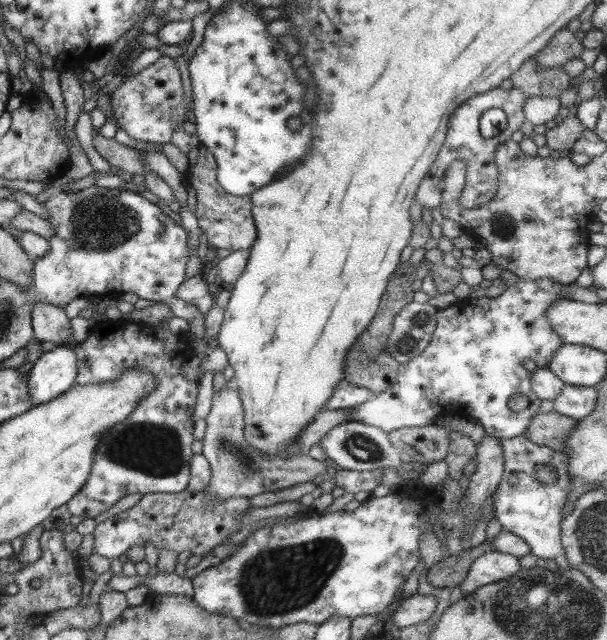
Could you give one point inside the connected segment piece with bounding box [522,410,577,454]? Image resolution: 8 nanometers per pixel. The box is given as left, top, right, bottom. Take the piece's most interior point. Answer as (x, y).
(550, 429)

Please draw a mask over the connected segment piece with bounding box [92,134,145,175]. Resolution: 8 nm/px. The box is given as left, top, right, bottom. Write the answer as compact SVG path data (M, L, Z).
M94 134L93 148L109 166L118 168L132 175L144 174L141 158L138 152L116 143L114 138L103 138L100 134Z

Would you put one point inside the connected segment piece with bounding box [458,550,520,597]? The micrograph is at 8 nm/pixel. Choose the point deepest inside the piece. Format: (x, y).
(491, 566)

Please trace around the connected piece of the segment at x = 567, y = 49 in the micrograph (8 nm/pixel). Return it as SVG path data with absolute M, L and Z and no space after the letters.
M563 28L557 30L547 40L543 50L537 50L537 54L534 54L533 57L541 67L555 68L555 66L564 65L571 58L579 59L581 52L583 52L583 47L580 39L568 29Z

